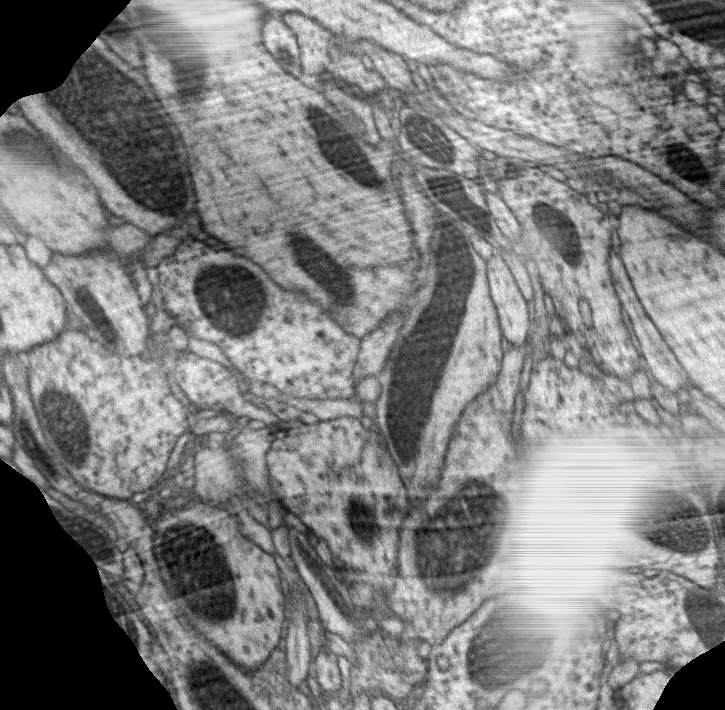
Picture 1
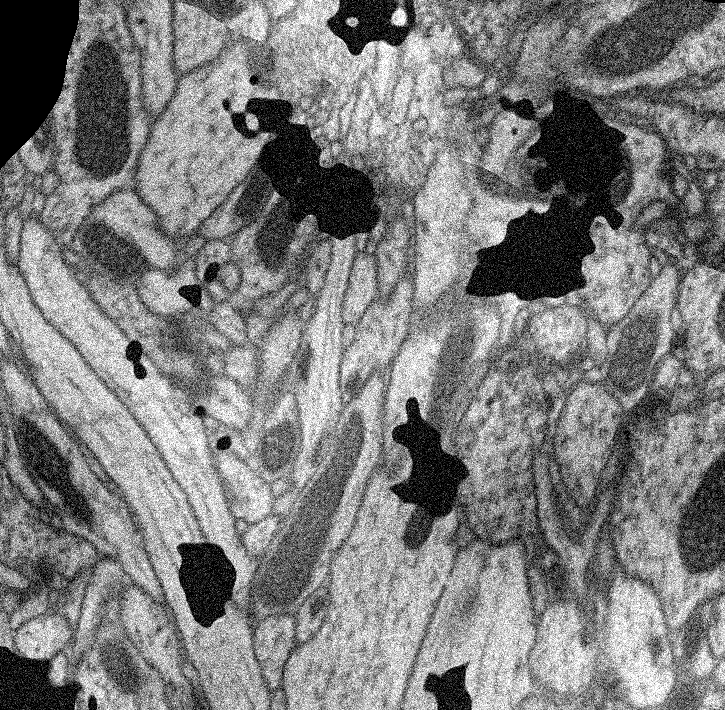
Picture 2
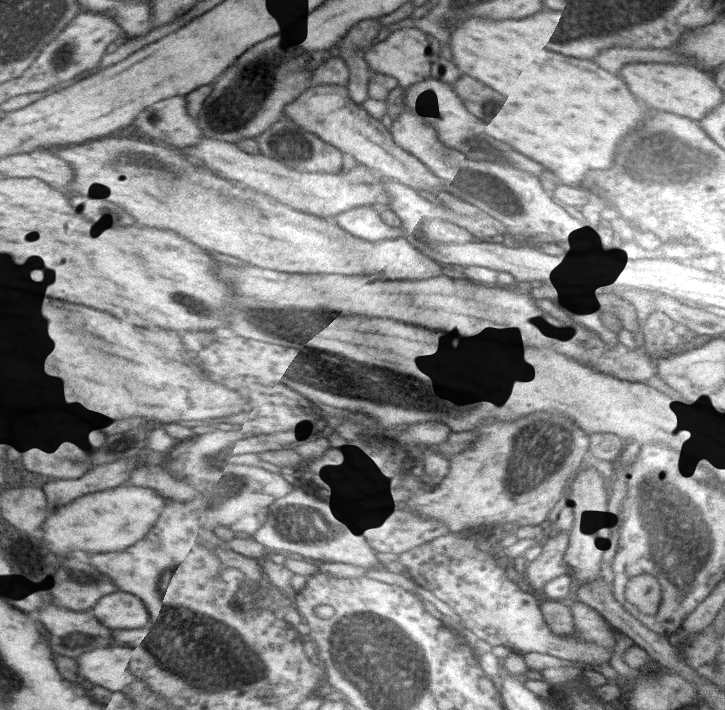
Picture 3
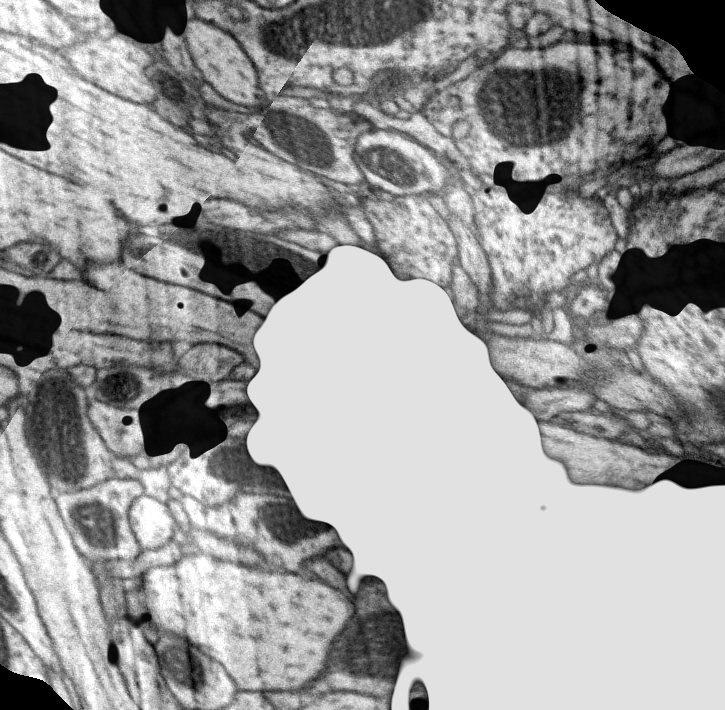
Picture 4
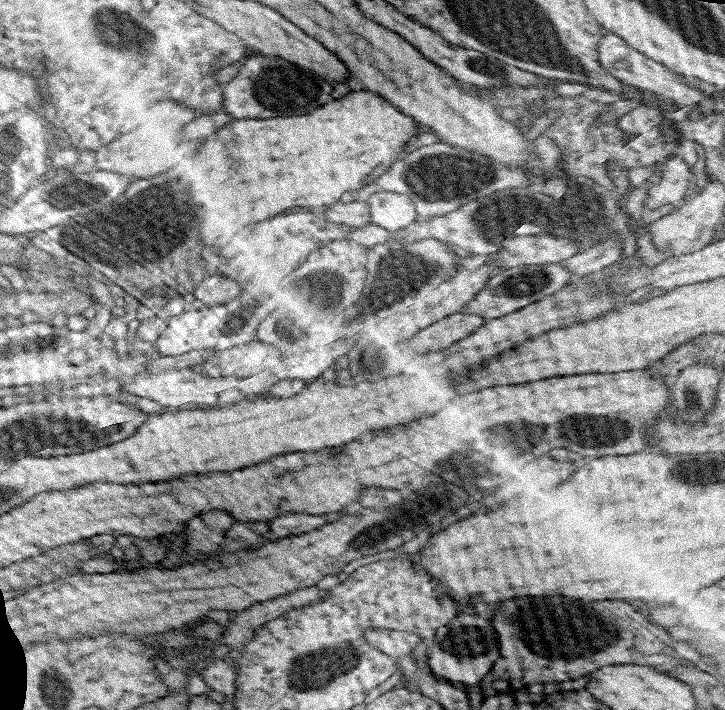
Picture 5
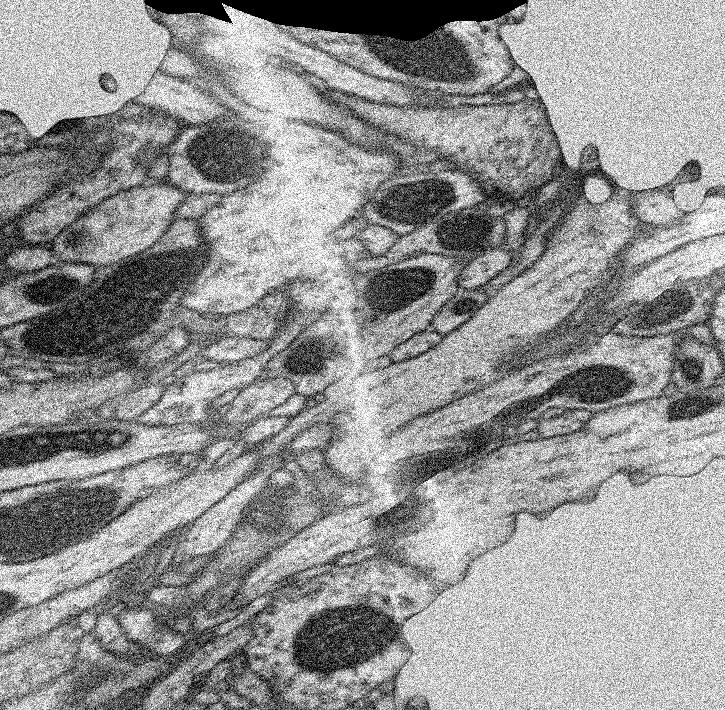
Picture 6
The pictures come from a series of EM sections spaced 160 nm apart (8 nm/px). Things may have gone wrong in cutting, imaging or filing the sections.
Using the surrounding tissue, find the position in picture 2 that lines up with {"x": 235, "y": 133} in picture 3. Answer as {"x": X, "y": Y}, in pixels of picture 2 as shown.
{"x": 258, "y": 500}

